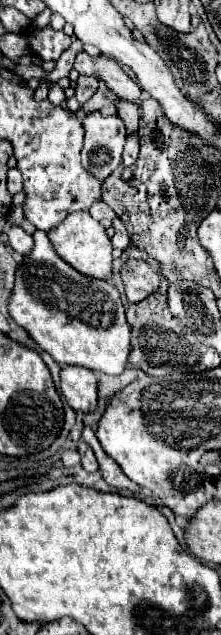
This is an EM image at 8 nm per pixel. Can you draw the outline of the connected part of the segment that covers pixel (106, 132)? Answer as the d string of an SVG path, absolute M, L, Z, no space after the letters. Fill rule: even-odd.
M90 112L82 120L84 124L84 148L82 164L88 172L106 180L122 162L124 148L124 122L118 114L104 116L102 112Z

